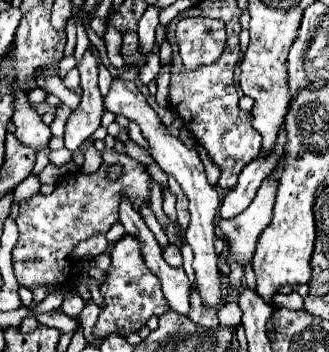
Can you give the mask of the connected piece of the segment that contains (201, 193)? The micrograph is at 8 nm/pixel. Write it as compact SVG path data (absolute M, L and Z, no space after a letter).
M112 78L110 84L110 92L104 98L104 106L106 110L114 112L114 114L122 114L128 120L134 120L140 130L142 136L148 140L150 150L152 150L152 158L156 160L156 164L170 176L176 178L176 182L182 186L186 198L190 200L190 226L186 230L186 242L192 246L194 252L194 268L196 268L196 288L202 292L202 300L206 306L214 306L218 304L218 280L220 280L220 272L216 268L218 256L214 252L214 218L218 214L220 208L220 198L214 186L208 184L206 180L206 172L204 172L204 164L200 162L198 154L194 148L188 148L180 138L176 138L158 118L158 114L152 110L152 106L148 104L146 96L136 88L134 82L130 80L120 80L120 78Z

